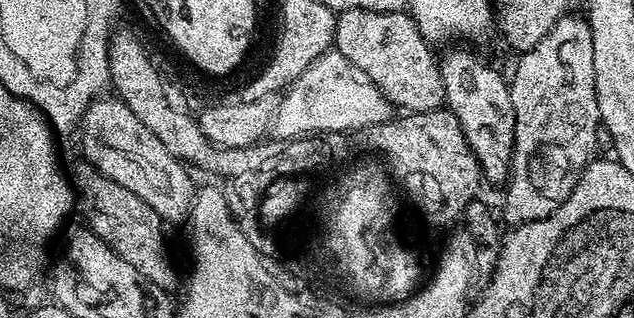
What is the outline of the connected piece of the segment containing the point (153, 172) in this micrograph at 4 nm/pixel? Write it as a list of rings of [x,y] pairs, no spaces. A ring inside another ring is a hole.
[[[100,96],[83,111],[83,150],[86,161],[109,180],[116,181],[141,197],[157,212],[164,223],[179,222],[188,217],[197,193],[186,165],[169,154],[153,132],[116,96]]]

